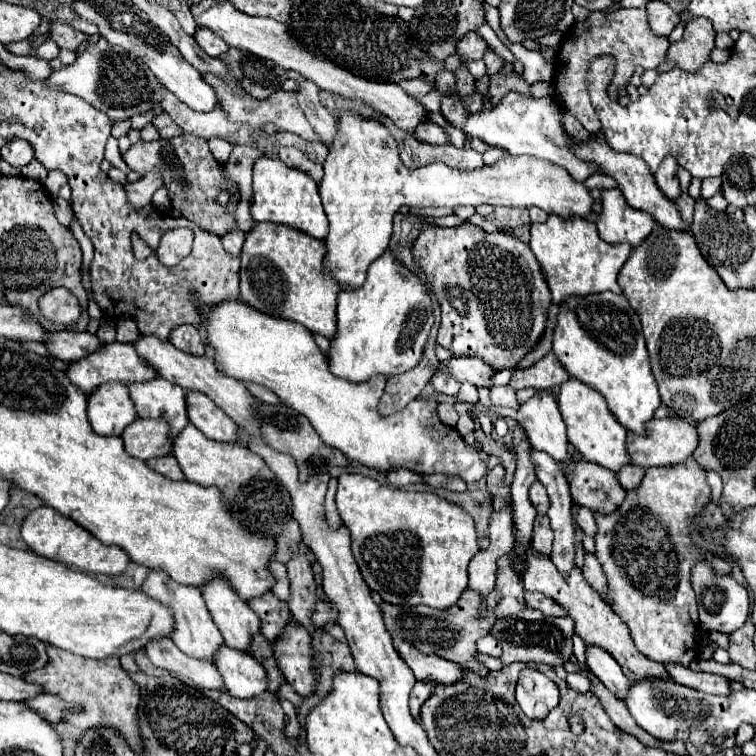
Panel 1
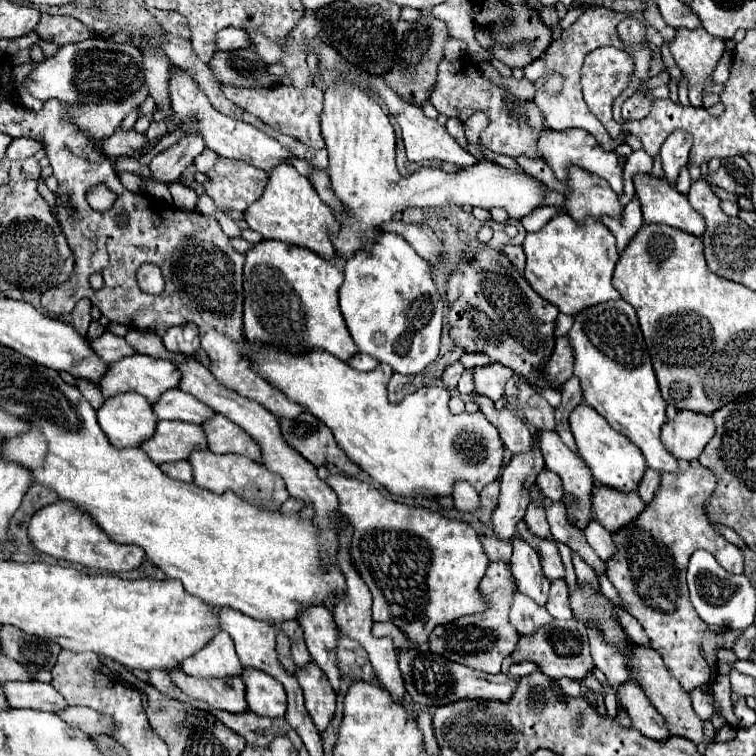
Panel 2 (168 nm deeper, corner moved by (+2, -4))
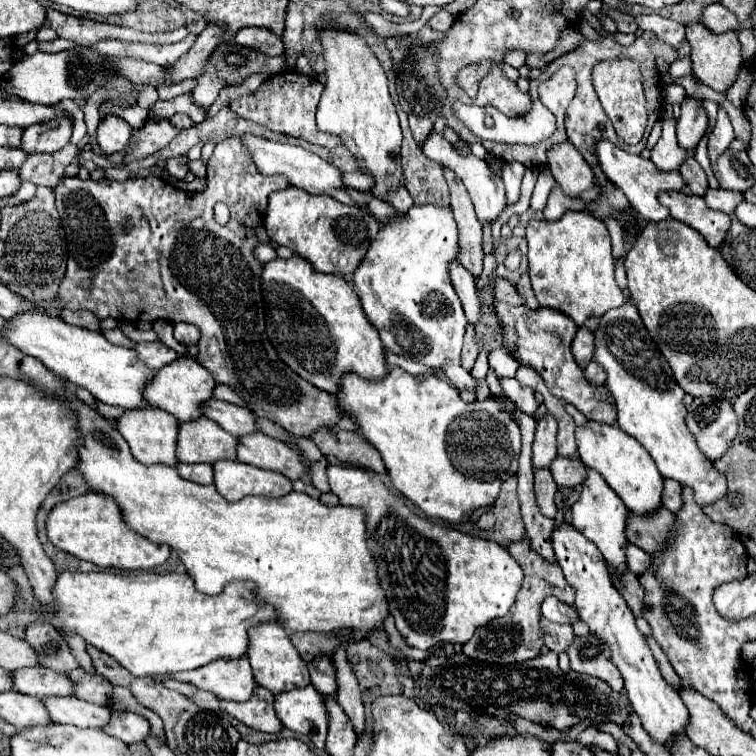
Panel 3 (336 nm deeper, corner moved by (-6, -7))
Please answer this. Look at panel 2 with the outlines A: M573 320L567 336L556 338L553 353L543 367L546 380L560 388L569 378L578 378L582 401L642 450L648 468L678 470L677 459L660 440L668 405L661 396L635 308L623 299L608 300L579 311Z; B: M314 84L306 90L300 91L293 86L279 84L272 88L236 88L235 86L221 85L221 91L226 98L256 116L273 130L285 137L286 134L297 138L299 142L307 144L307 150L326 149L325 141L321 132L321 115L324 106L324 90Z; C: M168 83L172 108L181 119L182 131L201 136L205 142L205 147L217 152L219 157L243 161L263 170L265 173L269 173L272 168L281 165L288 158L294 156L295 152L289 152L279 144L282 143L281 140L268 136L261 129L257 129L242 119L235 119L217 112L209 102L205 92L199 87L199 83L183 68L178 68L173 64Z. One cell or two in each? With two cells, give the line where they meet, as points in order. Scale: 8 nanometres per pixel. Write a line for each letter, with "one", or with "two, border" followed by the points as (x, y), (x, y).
A: two, border (566, 336), (572, 352), (573, 375)
B: one
C: one

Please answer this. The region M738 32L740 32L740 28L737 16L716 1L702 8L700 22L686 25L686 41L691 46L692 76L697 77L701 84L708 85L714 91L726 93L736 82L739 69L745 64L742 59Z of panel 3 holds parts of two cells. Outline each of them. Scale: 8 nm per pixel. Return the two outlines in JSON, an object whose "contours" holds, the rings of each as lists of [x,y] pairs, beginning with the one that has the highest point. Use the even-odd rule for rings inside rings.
{"contours":[[[[716,1],[702,8],[700,22],[708,26],[713,33],[740,32],[737,16],[734,16],[733,12],[729,12],[729,9]]],[[[692,22],[686,25],[686,41],[691,46],[690,59],[692,60],[693,74],[701,84],[708,85],[714,91],[726,93],[733,85],[739,74],[739,69],[745,64],[742,59],[741,45],[738,32],[713,33],[701,22]]]]}

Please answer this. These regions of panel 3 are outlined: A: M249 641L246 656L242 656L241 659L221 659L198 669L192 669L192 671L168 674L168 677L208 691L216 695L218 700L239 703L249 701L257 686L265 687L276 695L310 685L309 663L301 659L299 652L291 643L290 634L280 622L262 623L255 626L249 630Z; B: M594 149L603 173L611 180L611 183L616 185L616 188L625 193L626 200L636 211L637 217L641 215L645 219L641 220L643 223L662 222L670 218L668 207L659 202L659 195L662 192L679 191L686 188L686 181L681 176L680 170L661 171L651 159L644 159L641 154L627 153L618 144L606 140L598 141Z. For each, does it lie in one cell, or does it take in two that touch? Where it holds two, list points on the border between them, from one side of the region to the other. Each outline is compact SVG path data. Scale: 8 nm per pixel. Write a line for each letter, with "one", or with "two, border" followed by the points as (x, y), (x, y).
A: two, border (246, 656), (251, 671), (257, 685)
B: one

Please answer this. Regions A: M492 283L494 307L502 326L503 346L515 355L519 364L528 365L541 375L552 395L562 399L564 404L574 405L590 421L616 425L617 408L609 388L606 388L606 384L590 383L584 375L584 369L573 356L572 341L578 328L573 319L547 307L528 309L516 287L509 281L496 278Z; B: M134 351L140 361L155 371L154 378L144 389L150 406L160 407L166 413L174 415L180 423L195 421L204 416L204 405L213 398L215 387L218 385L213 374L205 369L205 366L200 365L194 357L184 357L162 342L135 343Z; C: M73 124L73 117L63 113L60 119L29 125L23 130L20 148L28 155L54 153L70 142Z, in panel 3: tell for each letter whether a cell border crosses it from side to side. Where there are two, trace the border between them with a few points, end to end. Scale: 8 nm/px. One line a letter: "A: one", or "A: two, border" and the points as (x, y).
A: one
B: two, border (182, 356), (171, 363), (164, 364), (155, 371)
C: one

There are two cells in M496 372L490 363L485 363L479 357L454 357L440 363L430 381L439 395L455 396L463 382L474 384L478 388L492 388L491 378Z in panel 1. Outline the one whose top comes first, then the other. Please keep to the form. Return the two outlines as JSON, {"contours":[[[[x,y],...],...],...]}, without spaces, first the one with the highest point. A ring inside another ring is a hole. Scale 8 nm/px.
{"contours":[[[[454,357],[446,362],[440,363],[436,371],[448,373],[459,383],[467,382],[475,387],[492,388],[491,378],[497,372],[490,363],[485,363],[479,357]]],[[[436,371],[433,375],[433,379],[430,381],[435,388],[435,392],[439,395],[446,394],[446,396],[455,396],[459,393],[459,380],[452,377],[452,375],[448,375],[448,373]]]]}

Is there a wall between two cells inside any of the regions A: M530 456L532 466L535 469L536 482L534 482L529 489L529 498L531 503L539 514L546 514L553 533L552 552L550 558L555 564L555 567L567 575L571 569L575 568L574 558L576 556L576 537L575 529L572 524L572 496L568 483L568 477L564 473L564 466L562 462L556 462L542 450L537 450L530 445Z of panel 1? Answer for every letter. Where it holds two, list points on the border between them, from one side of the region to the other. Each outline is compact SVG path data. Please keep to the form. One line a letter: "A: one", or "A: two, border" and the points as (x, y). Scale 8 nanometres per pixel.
A: two, border (536, 479), (546, 489), (550, 501), (546, 515)

